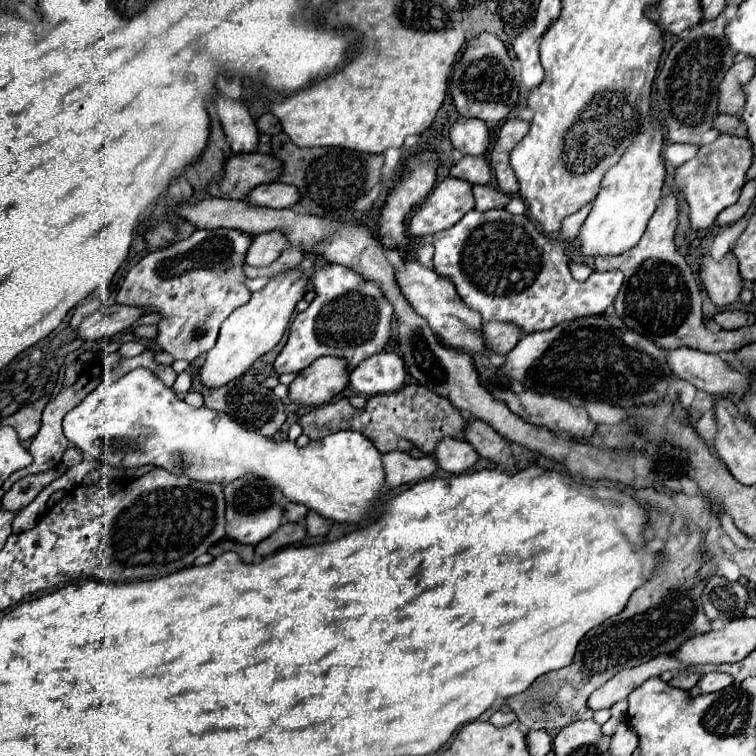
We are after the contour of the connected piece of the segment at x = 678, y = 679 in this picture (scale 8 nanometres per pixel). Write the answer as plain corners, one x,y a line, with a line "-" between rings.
681,672
681,674
675,674
671,680
669,680
669,684
671,686
675,686
675,688
681,688
681,690
689,690
689,688
693,688
695,684
697,684
697,680
699,680
701,676
697,674
697,672

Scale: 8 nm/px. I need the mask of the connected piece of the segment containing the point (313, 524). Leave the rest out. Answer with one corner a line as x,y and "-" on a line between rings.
307,512
305,516
305,528
307,528
307,534
309,536
325,536
331,528
331,520
319,516
317,512

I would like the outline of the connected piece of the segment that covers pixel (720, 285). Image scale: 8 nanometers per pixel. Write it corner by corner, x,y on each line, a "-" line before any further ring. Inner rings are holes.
727,252
721,260
705,256
699,264
699,278
711,298
719,308
733,304
741,294
741,276
737,270
737,260

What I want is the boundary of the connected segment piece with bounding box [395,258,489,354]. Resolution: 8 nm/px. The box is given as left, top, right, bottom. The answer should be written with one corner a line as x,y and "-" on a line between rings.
405,258
405,268
401,272
397,272
395,276
397,276
397,284
399,284
401,292
405,294
405,298
413,306
413,310
429,322
431,330
441,338
443,344
447,344
451,348
459,348
459,350
479,352
479,354
489,352
483,332
481,332
483,320
481,320
479,312
475,312
475,310
467,308
467,304
463,304
463,300
457,294
451,280
437,276
433,270
421,266
415,258

